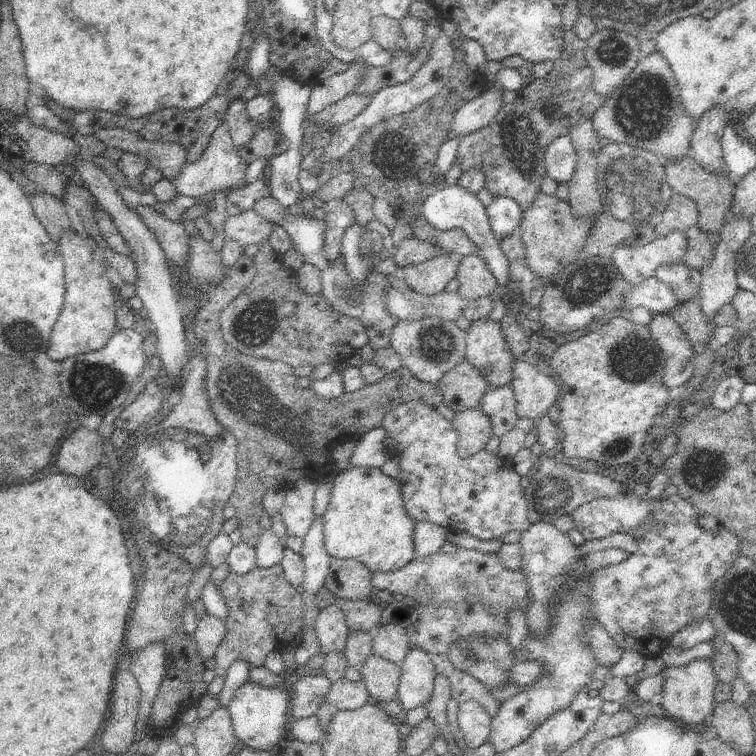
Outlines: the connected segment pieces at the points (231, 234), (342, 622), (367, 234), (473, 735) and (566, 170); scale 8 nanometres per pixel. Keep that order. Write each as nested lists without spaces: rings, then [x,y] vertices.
[[[254,209],[242,211],[237,215],[230,216],[225,220],[225,238],[234,239],[243,248],[250,244],[268,242],[273,223],[266,220]]]
[[[337,606],[322,609],[317,614],[315,635],[319,644],[319,652],[327,655],[329,652],[345,651],[350,630],[346,626],[347,613]]]
[[[374,218],[365,225],[354,223],[345,231],[341,254],[353,283],[347,303],[356,305],[363,298],[366,277],[382,260],[391,256],[394,249],[391,230]]]
[[[476,699],[459,706],[457,721],[461,734],[469,750],[486,743],[491,731],[491,716]]]
[[[567,134],[555,138],[544,153],[547,175],[556,182],[569,182],[575,173],[578,154]]]

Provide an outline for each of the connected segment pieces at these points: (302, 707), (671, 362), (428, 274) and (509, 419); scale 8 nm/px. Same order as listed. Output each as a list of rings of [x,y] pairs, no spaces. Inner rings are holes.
[[[323,673],[293,678],[290,683],[292,700],[290,712],[296,716],[309,717],[317,714],[324,702],[332,681]]]
[[[668,312],[653,313],[647,327],[665,356],[666,386],[672,389],[686,385],[692,377],[695,356],[687,334]]]
[[[439,254],[427,261],[408,265],[400,269],[400,273],[409,288],[418,294],[432,296],[444,291],[446,284],[455,278],[458,270],[459,264],[452,262],[448,256]]]
[[[503,386],[493,391],[487,390],[478,408],[490,417],[493,426],[493,436],[502,438],[510,432],[519,421],[516,412],[516,399],[511,386]]]

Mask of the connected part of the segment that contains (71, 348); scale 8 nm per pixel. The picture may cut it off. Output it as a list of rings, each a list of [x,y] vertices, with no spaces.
[[[64,233],[63,241],[59,242],[59,250],[64,259],[64,287],[66,292],[59,317],[51,332],[50,344],[47,350],[47,354],[52,360],[62,362],[73,356],[102,350],[116,331],[115,314],[119,304],[114,299],[116,287],[108,279],[107,255],[91,244],[92,242],[77,237],[76,233]]]

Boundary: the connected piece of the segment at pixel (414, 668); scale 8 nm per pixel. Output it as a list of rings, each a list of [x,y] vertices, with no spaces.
[[[420,649],[408,651],[400,667],[397,698],[405,714],[411,708],[414,710],[418,706],[425,706],[431,699],[438,672],[429,654]]]

